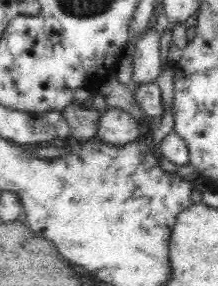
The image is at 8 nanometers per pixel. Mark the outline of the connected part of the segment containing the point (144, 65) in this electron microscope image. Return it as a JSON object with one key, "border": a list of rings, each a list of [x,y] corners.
{"border":[[[154,26],[147,27],[135,44],[131,88],[139,85],[139,83],[155,82],[162,72],[159,64],[161,31],[158,31]]]}

